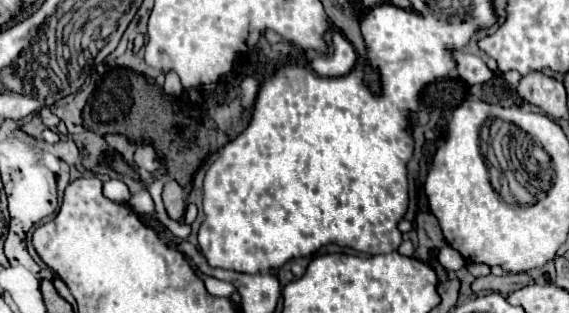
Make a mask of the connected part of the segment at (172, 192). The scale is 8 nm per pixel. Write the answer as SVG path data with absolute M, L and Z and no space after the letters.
M170 179L164 183L162 197L164 197L164 205L166 205L168 215L174 221L180 221L184 217L184 211L186 211L186 189Z

